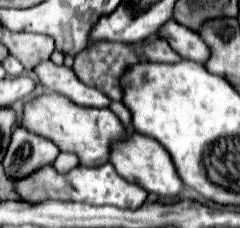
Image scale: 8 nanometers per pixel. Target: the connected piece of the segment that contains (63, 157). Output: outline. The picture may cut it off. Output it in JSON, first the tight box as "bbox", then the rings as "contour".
{"bbox":[53,152,79,172],"contour":[[[61,152],[53,164],[55,164],[55,168],[59,168],[59,172],[69,172],[71,168],[75,168],[79,164],[79,160],[77,160],[77,156],[73,156],[69,152]]]}

